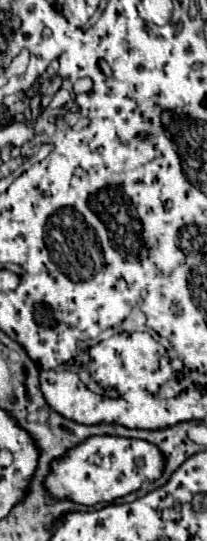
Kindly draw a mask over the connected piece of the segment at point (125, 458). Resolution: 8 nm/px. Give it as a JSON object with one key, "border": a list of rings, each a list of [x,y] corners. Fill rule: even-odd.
{"border":[[[92,436],[86,438],[80,446],[74,446],[64,454],[64,458],[56,458],[52,462],[52,470],[48,478],[44,478],[44,488],[52,500],[72,500],[82,506],[94,506],[98,502],[112,502],[130,492],[136,492],[144,482],[154,482],[164,472],[164,454],[156,450],[156,444],[136,440],[136,438],[120,438],[120,436]]]}

